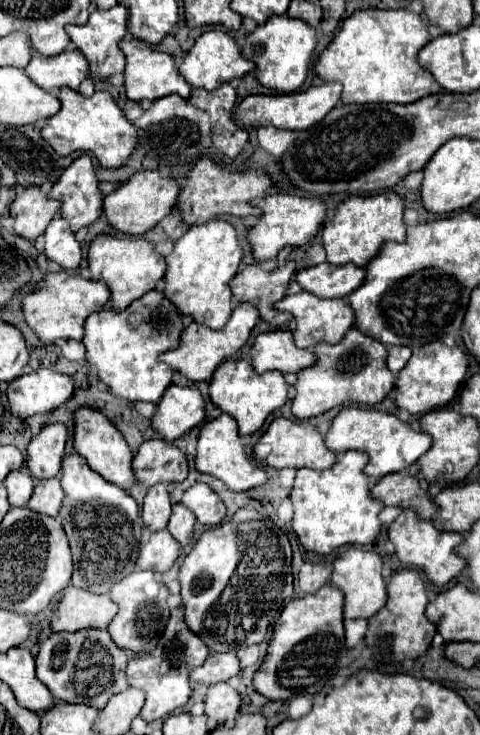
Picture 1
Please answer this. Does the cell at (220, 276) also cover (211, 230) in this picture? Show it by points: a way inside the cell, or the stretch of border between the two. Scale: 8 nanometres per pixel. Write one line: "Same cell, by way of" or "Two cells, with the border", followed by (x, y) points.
Same cell, by way of (223, 267)

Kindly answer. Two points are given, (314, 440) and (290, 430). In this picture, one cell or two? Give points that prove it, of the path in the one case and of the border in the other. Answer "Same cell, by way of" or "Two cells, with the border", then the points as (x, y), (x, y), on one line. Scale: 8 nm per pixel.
Same cell, by way of (302, 435)

